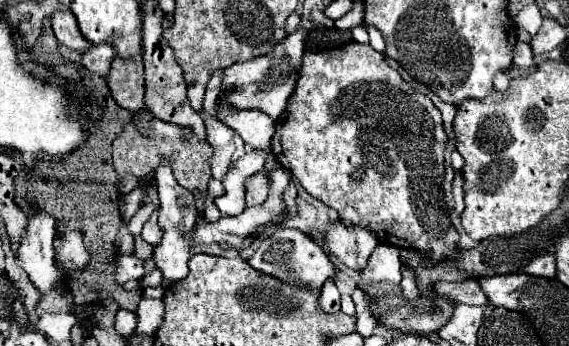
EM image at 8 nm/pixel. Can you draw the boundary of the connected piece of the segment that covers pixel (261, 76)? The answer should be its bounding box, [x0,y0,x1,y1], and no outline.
[218,30,304,120]

